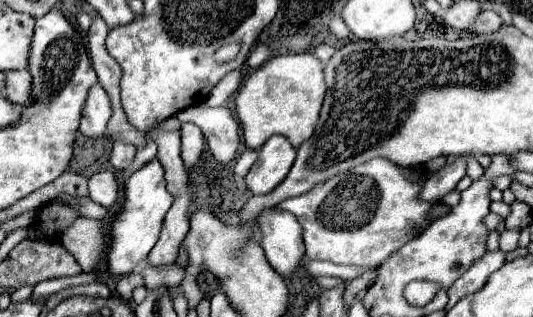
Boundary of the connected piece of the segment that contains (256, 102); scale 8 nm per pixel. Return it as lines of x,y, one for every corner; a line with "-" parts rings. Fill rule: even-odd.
313,53
275,55
273,59
263,63
245,79
235,97
245,145
257,151
271,135
279,133
285,135
295,149
301,147
301,143
311,139
315,131
325,91
327,85
323,79
323,63

